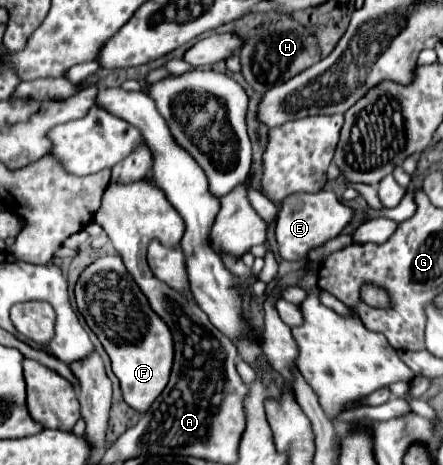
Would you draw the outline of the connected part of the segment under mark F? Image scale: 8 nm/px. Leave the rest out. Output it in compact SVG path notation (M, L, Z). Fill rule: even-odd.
M121 256L97 258L81 272L75 284L75 304L111 358L111 368L121 384L123 400L137 412L149 410L169 382L173 340L167 324L153 314L147 298L127 274Z

